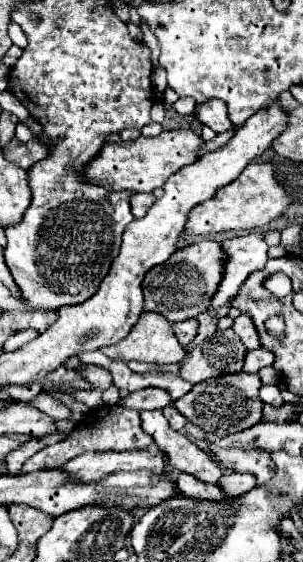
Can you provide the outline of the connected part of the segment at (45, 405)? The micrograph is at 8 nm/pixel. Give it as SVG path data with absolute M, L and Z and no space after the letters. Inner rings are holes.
M39 393L35 399L31 399L31 405L39 411L45 411L45 415L49 415L53 419L67 419L69 417L69 409L45 393Z

